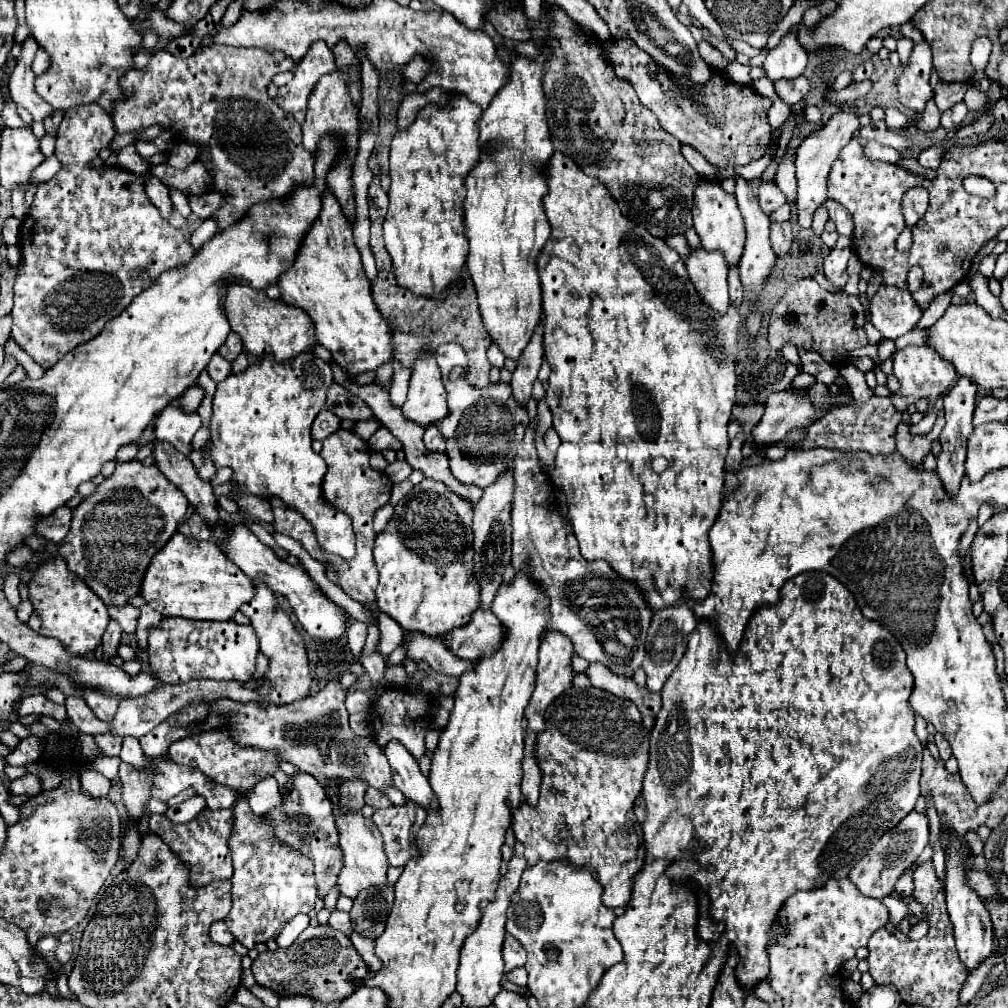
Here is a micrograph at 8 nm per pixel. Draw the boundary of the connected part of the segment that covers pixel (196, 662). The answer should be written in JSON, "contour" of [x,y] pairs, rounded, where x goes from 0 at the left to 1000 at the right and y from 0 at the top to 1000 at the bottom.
{"contour":[[[164,612],[156,624],[148,630],[148,658],[150,668],[158,670],[162,678],[186,678],[191,674],[224,674],[247,676],[253,668],[253,654],[257,646],[257,636],[249,620],[235,620],[231,616],[193,616],[182,612]]]}

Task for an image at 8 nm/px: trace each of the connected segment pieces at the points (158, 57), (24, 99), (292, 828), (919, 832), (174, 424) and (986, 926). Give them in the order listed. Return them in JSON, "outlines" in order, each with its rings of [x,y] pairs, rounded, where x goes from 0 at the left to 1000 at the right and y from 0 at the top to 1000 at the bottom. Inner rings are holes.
{"outlines":[[[[207,45],[184,61],[174,59],[166,51],[156,51],[144,68],[130,68],[118,78],[122,96],[112,102],[114,128],[118,128],[118,132],[132,132],[158,124],[176,138],[193,144],[199,150],[195,158],[211,164],[207,168],[211,178],[207,188],[223,191],[223,201],[207,215],[215,221],[217,229],[221,229],[241,219],[251,203],[285,197],[295,186],[309,184],[313,178],[313,158],[301,148],[299,124],[265,94],[265,84],[271,74],[287,68],[291,68],[289,59],[281,57],[281,53],[265,53],[261,49]]],[[[33,37],[25,39],[23,53],[17,59],[17,64],[9,76],[9,90],[11,90],[11,98],[15,102],[23,104],[33,114],[35,120],[43,120],[45,116],[49,116],[53,112],[53,106],[47,104],[33,86],[37,74],[31,68],[31,61],[33,61],[37,49],[39,49],[39,45]]],[[[297,767],[291,773],[291,787],[285,797],[279,803],[269,803],[265,807],[267,814],[275,820],[277,832],[293,838],[299,846],[311,852],[313,856],[313,870],[314,870],[314,882],[316,890],[322,890],[326,882],[334,876],[334,868],[340,860],[338,846],[336,846],[336,828],[332,826],[332,811],[328,803],[328,795],[322,789],[320,781],[316,781],[316,775],[309,771],[307,767]],[[291,811],[291,813],[287,813]]],[[[904,805],[888,822],[880,824],[860,846],[860,850],[856,850],[842,866],[842,872],[852,880],[852,884],[856,888],[874,892],[878,888],[882,888],[888,882],[888,874],[892,872],[892,868],[898,866],[898,862],[902,862],[908,852],[912,850],[912,846],[918,842],[922,834],[922,816],[918,809],[912,809],[908,805]]],[[[166,402],[156,412],[154,434],[158,438],[170,439],[174,445],[188,451],[189,436],[197,424],[199,424],[197,412],[188,412],[188,410],[182,410],[182,406],[178,406],[174,402]]],[[[947,834],[945,840],[939,844],[939,904],[945,916],[945,924],[947,924],[947,936],[949,936],[949,945],[951,951],[955,953],[955,957],[959,959],[959,963],[967,963],[973,959],[973,955],[985,945],[985,920],[983,920],[983,912],[979,910],[979,902],[975,902],[975,894],[969,886],[963,884],[963,880],[957,876],[957,866],[959,862],[953,858],[957,852],[957,842]]]]}

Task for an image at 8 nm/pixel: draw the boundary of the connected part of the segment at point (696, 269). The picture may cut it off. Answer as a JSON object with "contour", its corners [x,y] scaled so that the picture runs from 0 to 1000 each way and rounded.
{"contour":[[[684,245],[684,253],[680,257],[680,265],[684,275],[697,295],[701,303],[709,309],[719,311],[723,303],[723,289],[721,289],[721,269],[723,263],[715,249],[699,249],[697,245]]]}

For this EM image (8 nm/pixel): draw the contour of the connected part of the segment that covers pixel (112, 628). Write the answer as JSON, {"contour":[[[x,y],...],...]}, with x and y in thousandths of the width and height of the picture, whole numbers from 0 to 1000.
{"contour":[[[110,614],[108,620],[106,620],[106,624],[104,624],[104,628],[102,628],[102,648],[104,648],[104,656],[110,650],[114,650],[114,644],[116,644],[116,640],[120,636],[120,628],[122,626],[118,624],[118,618],[114,614]]]}

